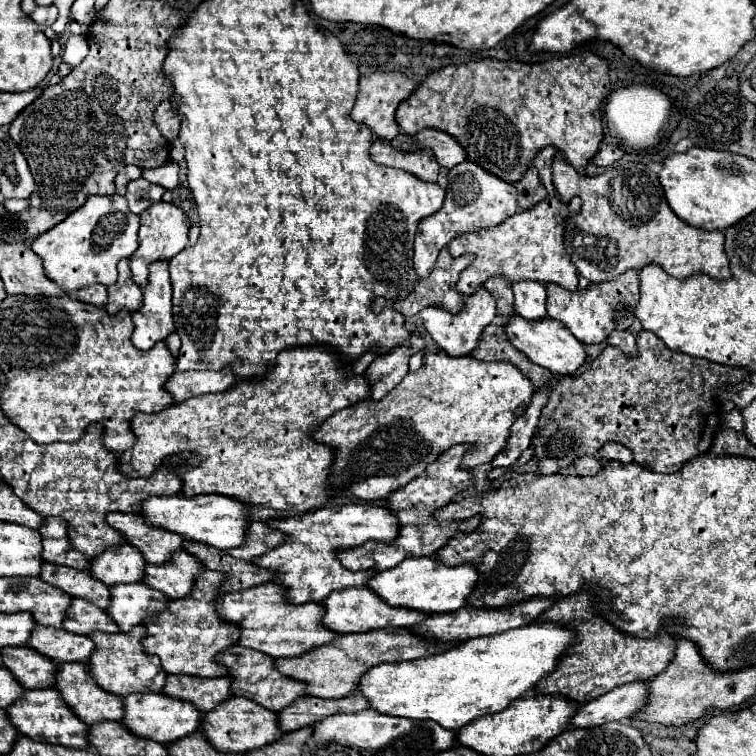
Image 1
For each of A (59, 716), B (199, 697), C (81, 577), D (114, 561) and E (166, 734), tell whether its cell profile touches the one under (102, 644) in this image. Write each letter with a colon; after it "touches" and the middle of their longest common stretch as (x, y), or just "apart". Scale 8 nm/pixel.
A: apart
B: touches (164, 683)
C: apart
D: apart
E: touches (143, 693)

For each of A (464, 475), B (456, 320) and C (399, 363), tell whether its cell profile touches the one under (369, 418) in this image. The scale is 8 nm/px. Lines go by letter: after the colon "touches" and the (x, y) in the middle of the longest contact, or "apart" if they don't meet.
A: touches (436, 460)
B: touches (454, 356)
C: touches (391, 390)

